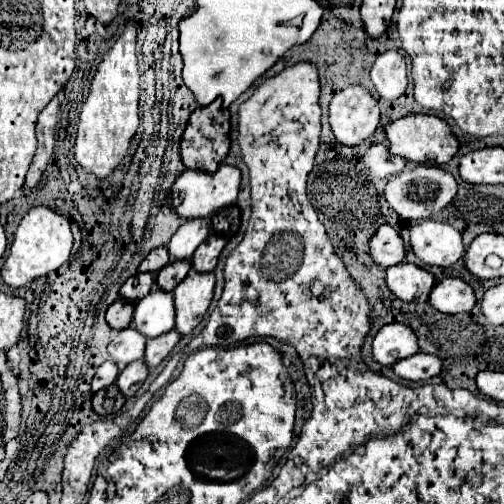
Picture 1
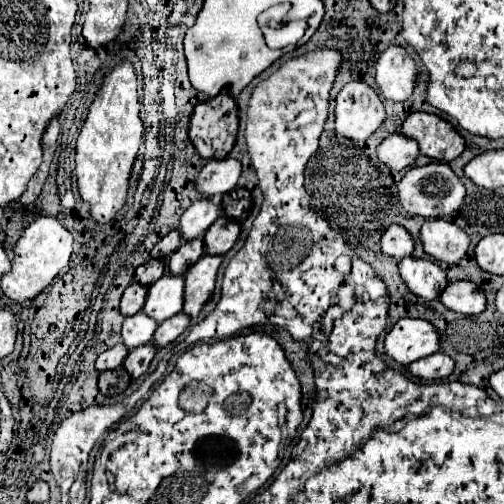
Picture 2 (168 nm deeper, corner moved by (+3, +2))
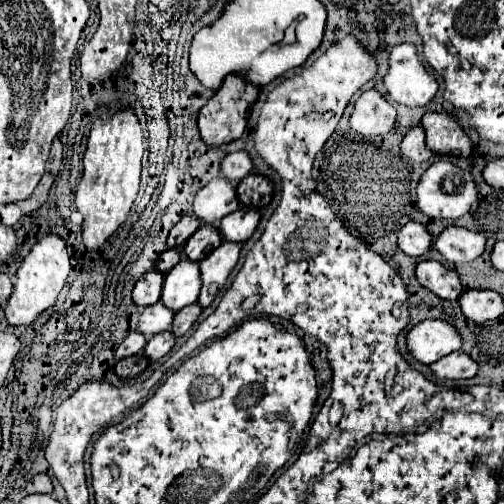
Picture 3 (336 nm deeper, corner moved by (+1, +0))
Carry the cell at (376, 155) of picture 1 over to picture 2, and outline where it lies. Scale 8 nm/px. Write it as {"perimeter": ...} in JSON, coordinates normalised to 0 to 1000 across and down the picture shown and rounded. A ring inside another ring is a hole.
{"perimeter":[[[778,266],[750,290],[750,317],[778,337],[813,333],[833,306],[825,278],[802,266]]]}

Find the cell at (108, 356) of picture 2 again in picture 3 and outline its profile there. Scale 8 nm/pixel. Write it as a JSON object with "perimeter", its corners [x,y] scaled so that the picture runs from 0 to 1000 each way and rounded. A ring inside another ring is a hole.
{"perimeter":[[[262,659],[262,663],[230,690],[226,706],[230,706],[230,714],[242,714],[242,710],[254,710],[254,706],[262,706],[262,702],[274,702],[274,698],[286,690],[286,683],[290,683],[290,675],[282,671],[282,663]]]}

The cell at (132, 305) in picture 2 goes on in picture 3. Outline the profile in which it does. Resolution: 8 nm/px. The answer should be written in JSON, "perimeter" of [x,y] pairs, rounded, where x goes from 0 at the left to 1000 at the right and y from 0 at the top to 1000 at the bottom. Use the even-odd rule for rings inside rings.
{"perimeter":[[[310,536],[290,540],[262,575],[262,595],[270,607],[298,607],[310,603],[317,595],[317,575],[321,575],[321,544],[313,544]]]}

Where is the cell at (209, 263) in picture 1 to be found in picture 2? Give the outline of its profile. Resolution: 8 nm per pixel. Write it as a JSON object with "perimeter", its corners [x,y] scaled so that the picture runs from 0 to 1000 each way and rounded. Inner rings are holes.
{"perimeter":[[[437,429],[405,468],[405,488],[413,504],[448,504],[476,468],[476,444]]]}

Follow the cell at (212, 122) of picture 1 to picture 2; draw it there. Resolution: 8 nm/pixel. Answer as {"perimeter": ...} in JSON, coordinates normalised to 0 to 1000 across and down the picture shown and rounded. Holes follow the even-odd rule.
{"perimeter":[[[452,183],[393,206],[377,238],[377,278],[401,313],[448,313],[472,262],[472,206]]]}

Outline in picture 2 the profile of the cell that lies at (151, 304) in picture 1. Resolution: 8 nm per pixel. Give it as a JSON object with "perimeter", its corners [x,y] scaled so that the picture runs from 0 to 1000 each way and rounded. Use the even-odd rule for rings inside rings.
{"perimeter":[[[329,540],[294,571],[294,591],[282,611],[286,623],[302,627],[313,639],[333,635],[353,623],[365,603],[365,548]]]}

